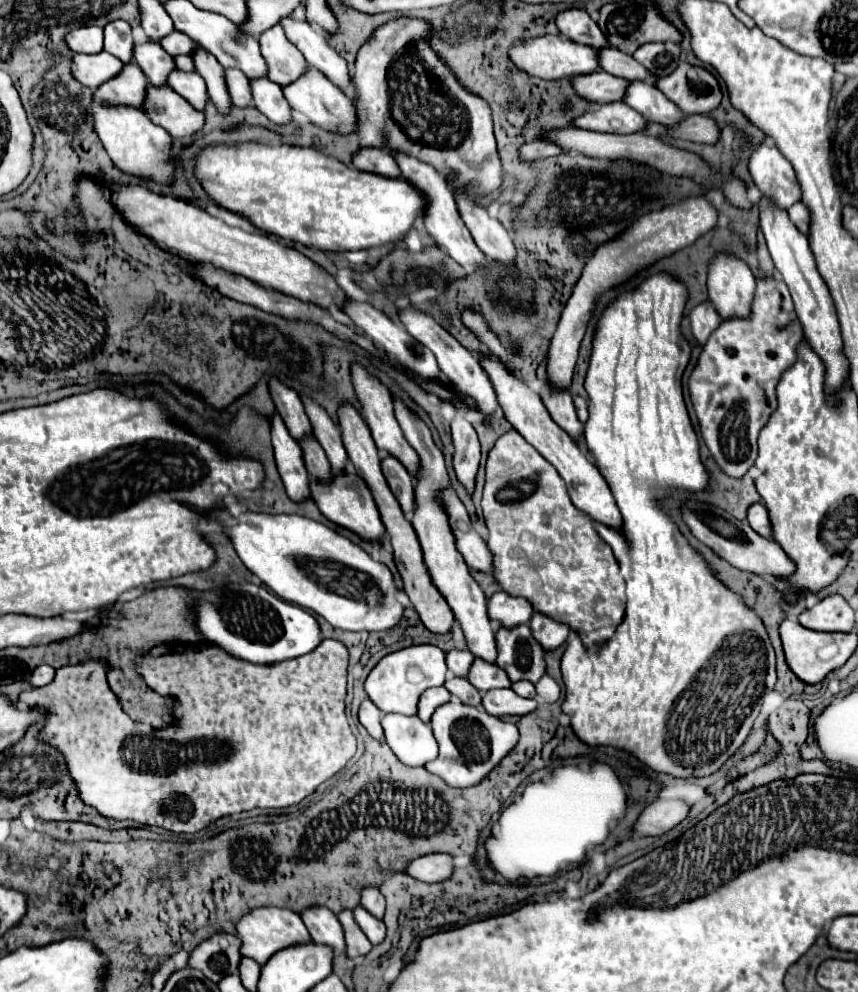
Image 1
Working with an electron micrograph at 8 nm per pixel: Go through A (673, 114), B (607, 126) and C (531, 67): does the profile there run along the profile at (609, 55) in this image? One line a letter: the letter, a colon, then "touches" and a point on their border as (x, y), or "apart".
A: touches (639, 79)
B: apart
C: touches (596, 59)

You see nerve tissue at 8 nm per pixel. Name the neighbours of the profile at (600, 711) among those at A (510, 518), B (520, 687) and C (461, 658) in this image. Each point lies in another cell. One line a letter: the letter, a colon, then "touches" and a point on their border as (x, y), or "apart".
A: touches (625, 592)
B: apart
C: apart

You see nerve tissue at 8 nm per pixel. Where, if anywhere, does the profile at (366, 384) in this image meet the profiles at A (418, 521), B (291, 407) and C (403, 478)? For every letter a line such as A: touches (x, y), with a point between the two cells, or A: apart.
A: touches (404, 437)
B: apart
C: touches (399, 463)

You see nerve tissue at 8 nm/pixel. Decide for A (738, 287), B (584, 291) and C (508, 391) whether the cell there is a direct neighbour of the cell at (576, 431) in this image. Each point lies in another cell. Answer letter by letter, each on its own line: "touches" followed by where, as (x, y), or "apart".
A: apart
B: touches (548, 383)
C: touches (554, 420)

